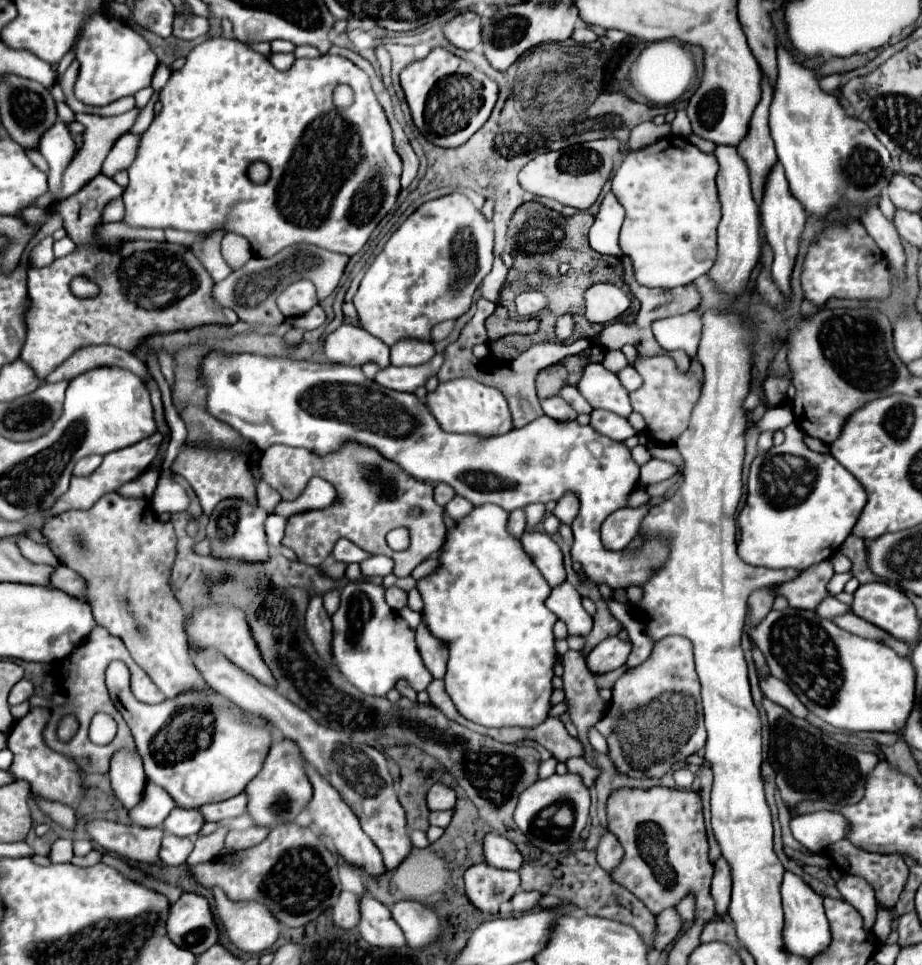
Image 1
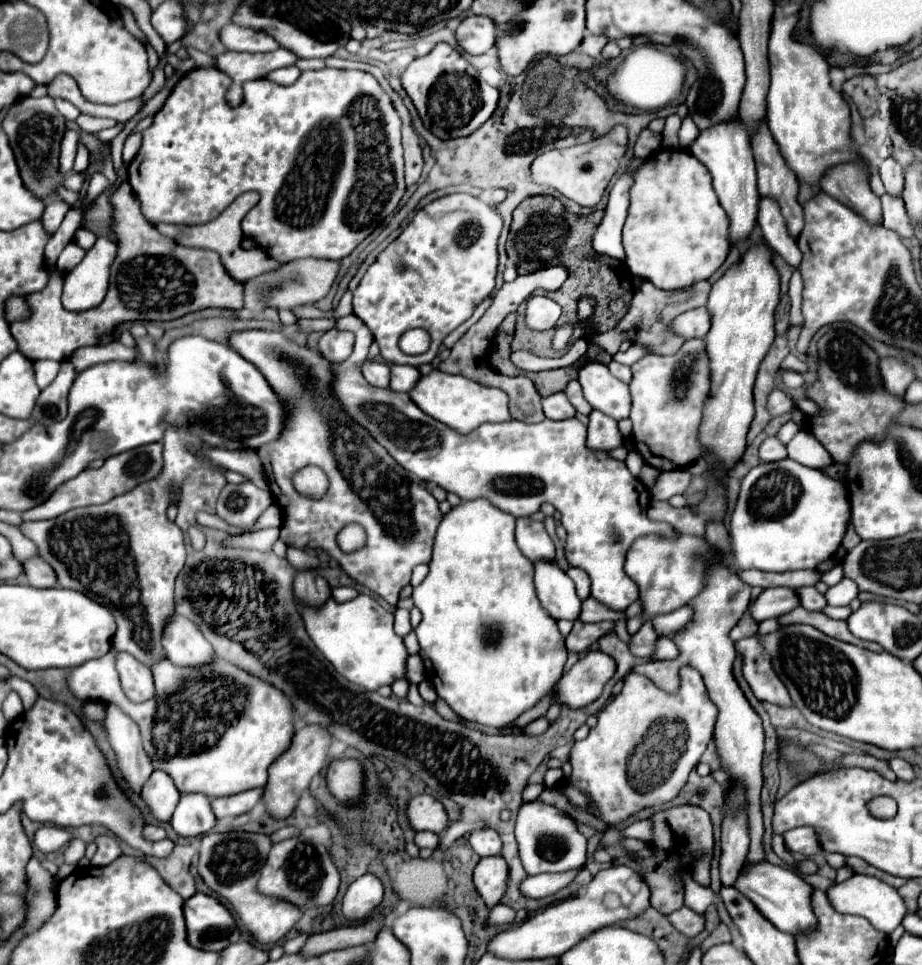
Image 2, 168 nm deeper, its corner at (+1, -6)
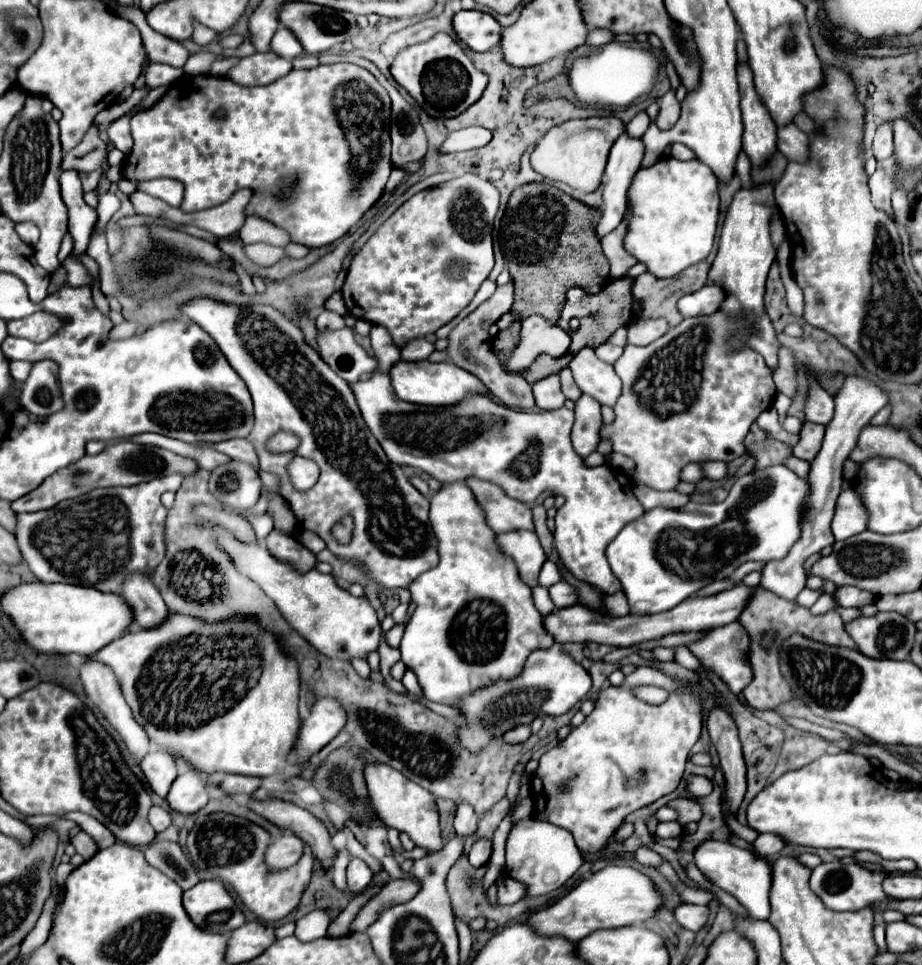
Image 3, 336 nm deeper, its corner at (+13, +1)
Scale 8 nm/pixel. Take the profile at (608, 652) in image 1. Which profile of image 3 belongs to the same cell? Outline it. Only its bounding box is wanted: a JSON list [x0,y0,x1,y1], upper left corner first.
[458,643,592,751]

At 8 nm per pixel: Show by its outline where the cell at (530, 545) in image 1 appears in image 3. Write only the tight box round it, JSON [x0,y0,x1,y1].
[466,477,534,533]

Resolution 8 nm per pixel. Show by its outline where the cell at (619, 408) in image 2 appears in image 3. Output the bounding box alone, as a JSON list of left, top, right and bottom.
[570,347,622,405]

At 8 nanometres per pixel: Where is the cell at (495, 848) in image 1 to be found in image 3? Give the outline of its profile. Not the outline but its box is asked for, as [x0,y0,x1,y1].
[454,803,478,837]

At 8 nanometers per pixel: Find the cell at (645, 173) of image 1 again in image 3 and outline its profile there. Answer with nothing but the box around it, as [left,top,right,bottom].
[624,157,718,279]

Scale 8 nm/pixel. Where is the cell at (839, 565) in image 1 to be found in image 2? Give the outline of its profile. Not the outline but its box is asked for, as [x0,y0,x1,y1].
[824,578,860,606]

